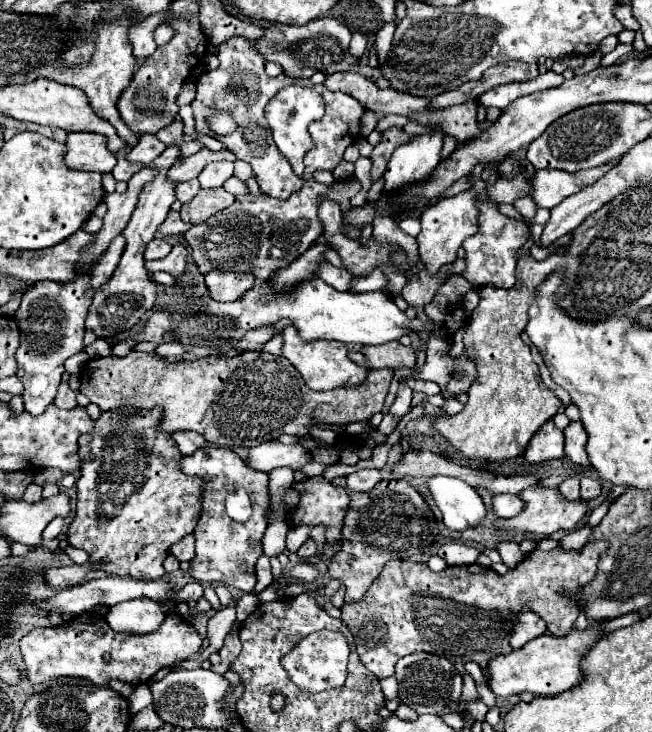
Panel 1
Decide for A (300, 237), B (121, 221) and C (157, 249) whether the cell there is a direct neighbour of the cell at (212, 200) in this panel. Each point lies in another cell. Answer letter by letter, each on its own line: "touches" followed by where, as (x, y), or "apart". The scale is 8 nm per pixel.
A: touches (214, 214)
B: apart
C: apart

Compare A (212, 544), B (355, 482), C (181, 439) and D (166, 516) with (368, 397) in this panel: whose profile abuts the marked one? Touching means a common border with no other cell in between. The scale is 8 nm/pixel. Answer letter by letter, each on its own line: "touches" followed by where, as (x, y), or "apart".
A: touches (222, 446)
B: apart
C: touches (192, 431)
D: touches (142, 411)

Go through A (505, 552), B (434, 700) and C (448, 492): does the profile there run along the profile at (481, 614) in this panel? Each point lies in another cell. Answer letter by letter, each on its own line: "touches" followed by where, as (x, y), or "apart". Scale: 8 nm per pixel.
A: touches (519, 563)
B: touches (422, 651)
C: apart

